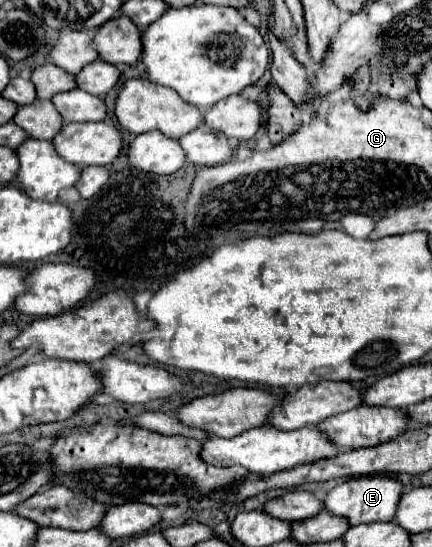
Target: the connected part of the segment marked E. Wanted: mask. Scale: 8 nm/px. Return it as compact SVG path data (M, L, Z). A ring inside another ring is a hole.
M359 477L349 479L337 487L333 487L325 497L325 509L331 515L347 519L349 525L361 525L361 523L373 523L373 521L391 521L395 513L395 505L403 493L403 485L397 479L391 477Z

